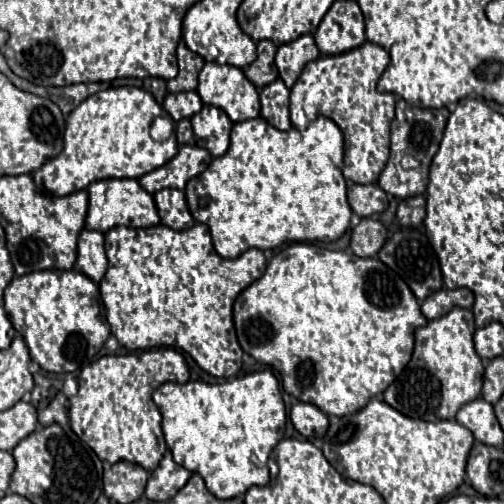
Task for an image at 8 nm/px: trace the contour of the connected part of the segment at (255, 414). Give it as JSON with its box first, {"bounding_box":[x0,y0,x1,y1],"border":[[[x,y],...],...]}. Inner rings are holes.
{"bounding_box":[154,370,286,500],"border":[[[260,370],[222,384],[164,382],[154,392],[162,414],[162,430],[176,464],[198,472],[206,488],[220,500],[242,496],[252,486],[266,486],[268,454],[282,440],[286,408],[278,380],[270,370]]]}

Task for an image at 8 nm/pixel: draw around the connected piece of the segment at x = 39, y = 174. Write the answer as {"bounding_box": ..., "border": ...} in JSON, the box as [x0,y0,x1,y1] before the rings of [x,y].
{"bounding_box":[32,88,178,196],"border":[[[108,88],[88,96],[76,110],[70,112],[64,132],[62,152],[38,168],[32,178],[38,190],[68,196],[88,188],[88,184],[104,178],[140,178],[176,156],[178,144],[172,134],[164,142],[150,138],[150,126],[156,116],[162,116],[162,106],[142,88]]]}

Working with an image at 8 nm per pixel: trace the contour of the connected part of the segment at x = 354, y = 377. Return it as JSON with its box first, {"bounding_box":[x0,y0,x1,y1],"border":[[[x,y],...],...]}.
{"bounding_box":[234,242,428,416],"border":[[[296,242],[296,244],[290,244],[284,250],[280,250],[268,262],[266,272],[256,282],[252,282],[244,290],[244,294],[240,292],[236,302],[234,302],[234,326],[236,326],[238,342],[240,342],[242,350],[246,354],[250,354],[252,358],[256,358],[260,364],[272,366],[280,374],[282,386],[288,394],[292,394],[294,398],[298,398],[302,402],[310,402],[310,404],[318,406],[328,416],[354,414],[358,410],[362,410],[370,402],[370,398],[374,398],[376,394],[382,394],[394,382],[394,378],[404,370],[404,366],[410,362],[412,348],[414,348],[414,330],[424,326],[426,322],[428,320],[420,312],[420,304],[418,304],[416,296],[410,292],[406,282],[394,270],[390,270],[386,264],[382,264],[382,260],[360,258],[360,256],[354,256],[352,252],[342,252],[342,250],[340,252],[324,250],[324,248],[318,248],[314,244],[304,244],[304,242]]]}

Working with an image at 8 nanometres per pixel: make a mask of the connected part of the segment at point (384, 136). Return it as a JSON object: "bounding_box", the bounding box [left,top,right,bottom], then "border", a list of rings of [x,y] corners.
{"bounding_box":[290,42,394,184],"border":[[[372,42],[336,54],[320,56],[306,64],[290,90],[290,118],[294,128],[304,130],[320,114],[332,118],[344,134],[344,178],[356,184],[374,184],[390,156],[390,122],[394,120],[394,94],[376,90],[378,78],[390,62],[388,52]]]}

